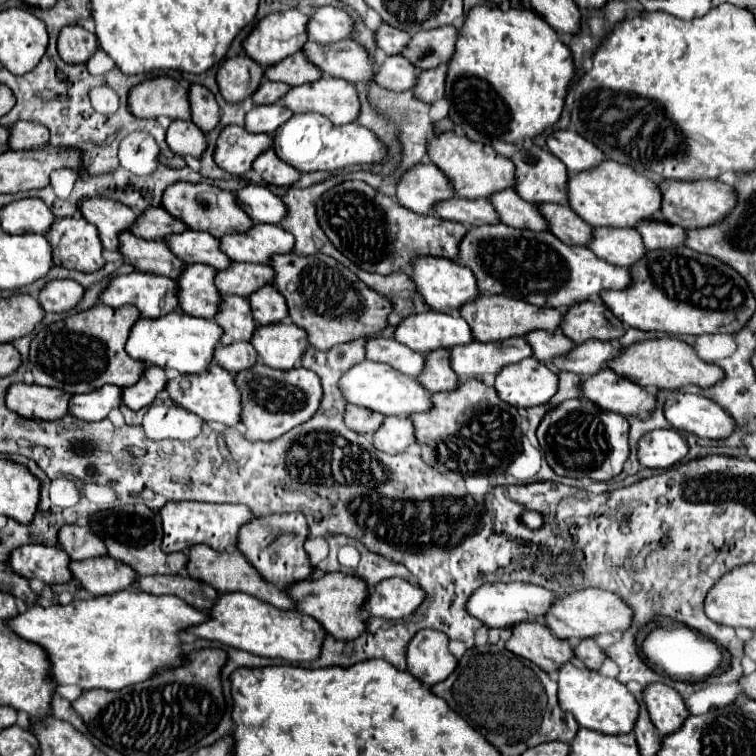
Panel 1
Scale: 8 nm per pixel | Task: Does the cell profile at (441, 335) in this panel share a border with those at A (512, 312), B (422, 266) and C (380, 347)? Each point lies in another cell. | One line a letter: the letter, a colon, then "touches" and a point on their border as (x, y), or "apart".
A: touches (468, 325)
B: touches (444, 312)
C: touches (408, 347)

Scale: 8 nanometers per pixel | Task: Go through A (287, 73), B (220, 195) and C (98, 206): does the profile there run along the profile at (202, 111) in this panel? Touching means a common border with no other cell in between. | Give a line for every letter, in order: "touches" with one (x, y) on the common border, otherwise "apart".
A: apart
B: apart
C: apart

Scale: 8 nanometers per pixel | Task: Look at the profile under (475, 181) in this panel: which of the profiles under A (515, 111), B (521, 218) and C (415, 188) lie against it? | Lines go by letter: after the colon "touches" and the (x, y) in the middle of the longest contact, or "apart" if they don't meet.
A: touches (470, 138)
B: touches (499, 191)
C: touches (445, 176)

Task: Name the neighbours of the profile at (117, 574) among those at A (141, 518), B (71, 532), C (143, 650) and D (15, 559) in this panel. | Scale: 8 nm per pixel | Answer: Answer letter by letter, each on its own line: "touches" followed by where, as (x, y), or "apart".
A: touches (123, 562)
B: touches (88, 558)
C: touches (107, 593)
D: touches (69, 569)

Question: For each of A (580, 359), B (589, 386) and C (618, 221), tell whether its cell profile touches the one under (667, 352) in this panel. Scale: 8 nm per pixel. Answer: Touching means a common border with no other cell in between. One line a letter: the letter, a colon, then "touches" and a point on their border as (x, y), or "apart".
A: touches (615, 357)
B: touches (631, 380)
C: apart

